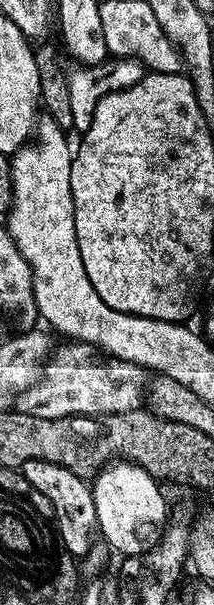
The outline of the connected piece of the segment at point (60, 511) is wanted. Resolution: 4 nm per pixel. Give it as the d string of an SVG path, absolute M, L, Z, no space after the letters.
M30 460L20 467L20 474L38 494L43 494L54 505L54 518L58 521L56 538L62 541L67 555L74 560L85 559L95 545L98 521L96 520L96 504L91 483L87 479L76 476L76 472L68 472L60 464L52 464L46 460Z

